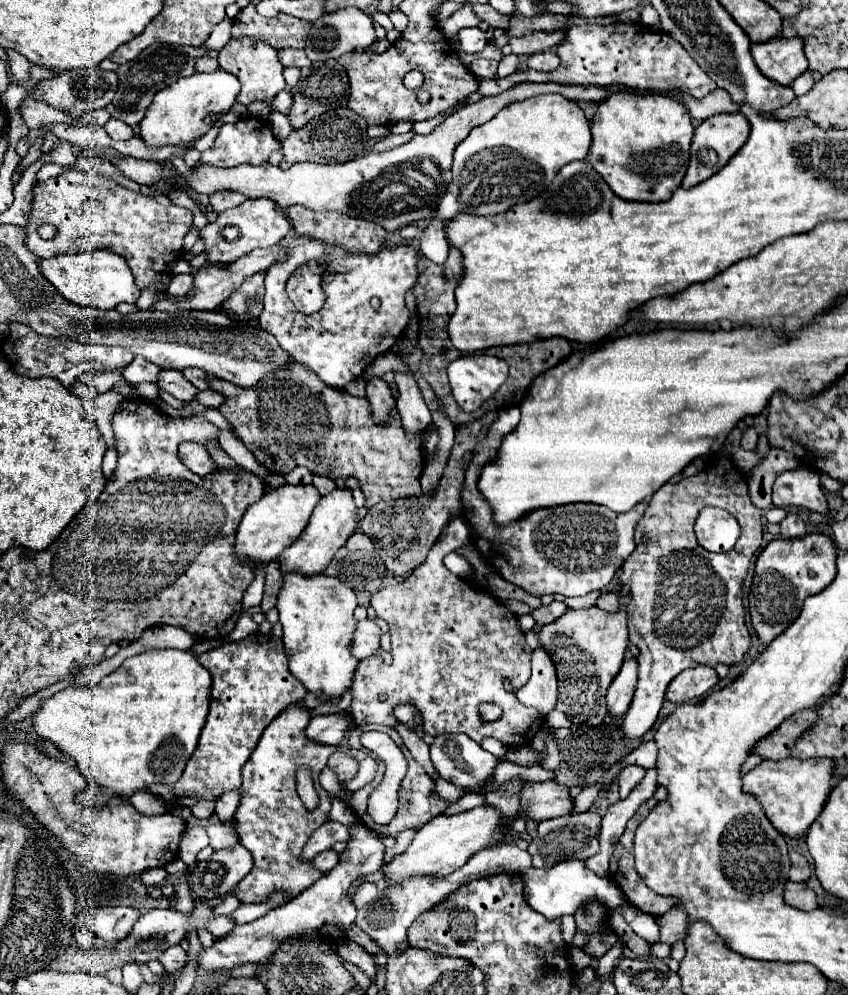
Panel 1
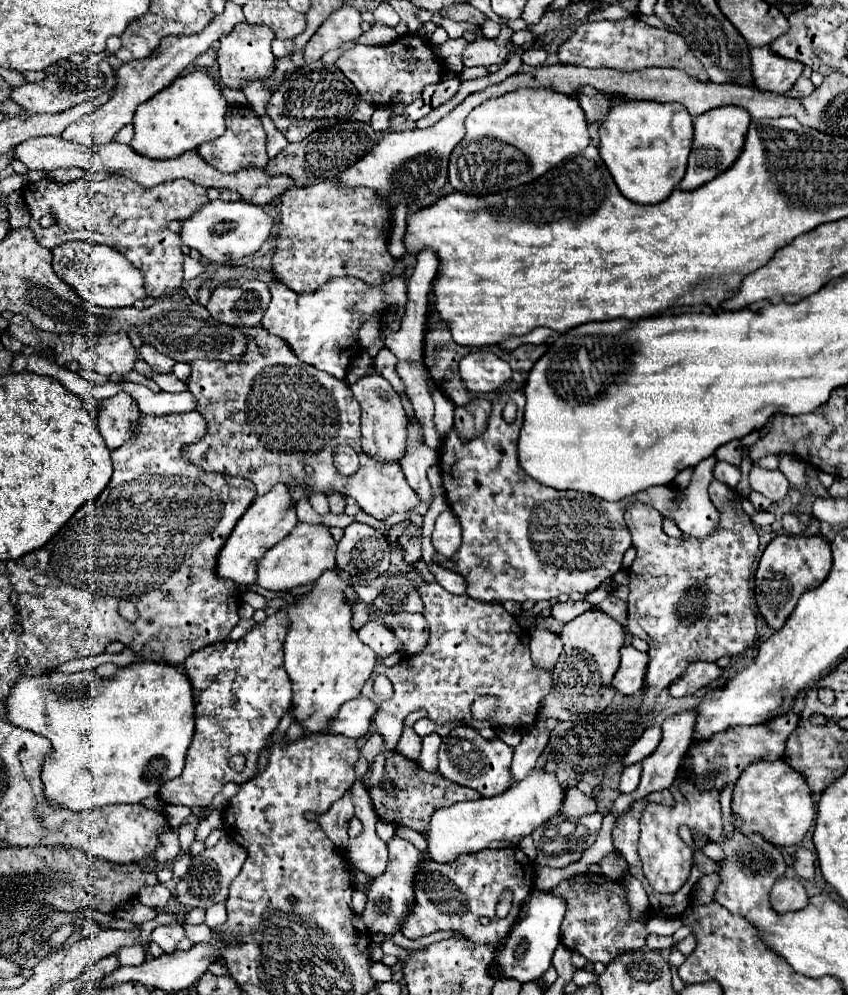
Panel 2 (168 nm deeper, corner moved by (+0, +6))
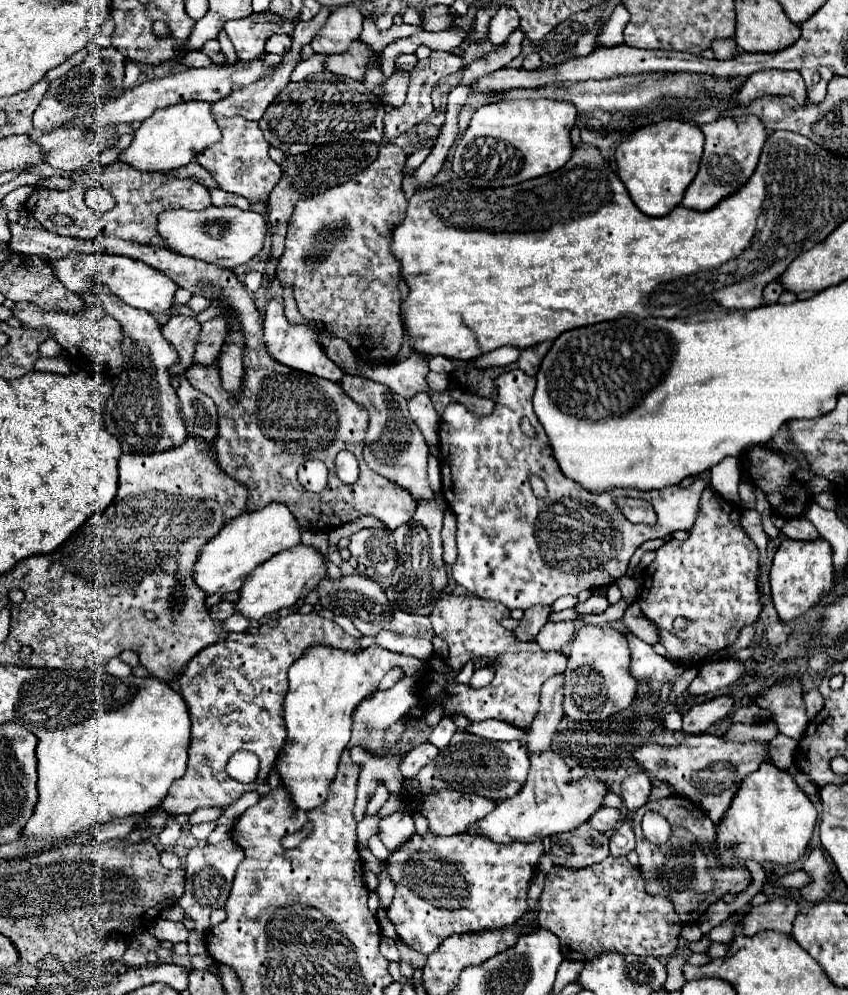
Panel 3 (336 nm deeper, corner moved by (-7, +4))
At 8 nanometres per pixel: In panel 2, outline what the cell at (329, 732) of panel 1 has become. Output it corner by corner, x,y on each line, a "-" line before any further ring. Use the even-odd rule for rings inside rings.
356,697
340,707
340,713
330,723
330,733
340,733
352,739
362,739
370,733
370,725
374,715
378,713
378,705
368,697

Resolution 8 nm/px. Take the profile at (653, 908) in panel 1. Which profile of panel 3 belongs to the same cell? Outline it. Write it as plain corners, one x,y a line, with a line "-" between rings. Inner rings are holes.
669,795
663,799
661,811
671,827
673,839
657,847
645,839
641,831
641,809
633,817
633,831
637,837
637,855
639,855
639,869
645,879
645,889
649,895
667,897
683,923
697,923
697,919
707,911
707,907
727,893
741,893
751,883
751,873
745,867
723,867
715,855
715,841
717,841
717,827
705,813
687,797

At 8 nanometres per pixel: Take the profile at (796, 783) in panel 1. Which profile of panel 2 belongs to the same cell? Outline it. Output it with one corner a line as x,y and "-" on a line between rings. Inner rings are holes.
758,761
742,771
740,779
734,785
732,813
736,827
742,835
762,835
768,843
776,847
790,847
804,839
812,821
814,821
814,803
806,781
798,771
786,767
780,761

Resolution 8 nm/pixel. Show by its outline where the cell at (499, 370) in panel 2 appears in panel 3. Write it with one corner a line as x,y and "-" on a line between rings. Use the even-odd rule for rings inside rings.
515,369
515,371
509,371
509,373
499,375
499,377
495,379
495,387
497,387
497,391
499,391
499,399
495,401
495,409
493,409
491,415
477,419
477,417
471,417
471,413
469,413
461,403
449,403
449,405
445,407
443,417
441,417
441,423
439,423
439,449
441,449
439,461
441,461
443,497
445,497
447,505
449,505
449,509
455,511
455,517
457,517
457,549
459,549
459,555
457,555
457,561
455,561
455,565
453,565
453,579
455,579
461,587
465,587
469,593
473,593
473,595
477,595
477,597
481,597
481,599
499,601
499,603
503,603
507,609
517,609
517,607
519,607
519,609
529,609
529,607
533,607
533,605
553,605
553,603
555,603
559,597
563,597
563,595
579,595
581,591
589,591
589,589
597,589
597,587
607,587
607,585
615,583
619,577
625,575
625,571
627,571
627,567
629,567
629,561
631,561
635,549
637,549
641,543
645,543
645,541
649,541
649,539
665,539
665,537
669,537
669,535
675,533
675,531
681,531
681,529
683,529
683,531
689,531
689,529
693,527
693,521
697,519
697,511
699,511
699,503
701,503
701,493
703,493
703,491
707,489
707,485
709,485
707,479
697,477
689,487
673,485
673,487
667,487
665,493
663,493
663,489
661,489
661,491
609,489
609,491
605,491
605,493
601,493
601,495
597,495
597,493
587,493
581,485
573,483
571,479
567,479
567,477
559,471
559,467
557,467
557,463
555,463
555,459
553,459
553,455
551,455
551,447
549,447
547,435
543,433
543,427
541,427
541,423
537,421
537,417
535,417
535,413
533,413
533,407
531,407
531,397
533,397
533,391
535,391
535,377
529,377
529,375
525,375
525,373
521,373
521,371
-
521,417
529,417
529,421
531,421
533,427
537,429
537,431
535,431
535,437
523,435
523,431
521,431
521,427
519,427
-
531,475
537,475
537,477
541,477
541,479
545,481
545,485
547,485
547,497
545,497
545,499
539,499
539,497
533,495
531,485
529,485
529,477
531,477
-
617,497
639,497
639,499
649,501
649,503
655,507
655,513
657,513
657,523
655,523
655,527
649,527
649,525
633,525
633,523
629,523
629,521
623,517
623,513
619,511
619,507
615,505
615,499
617,499

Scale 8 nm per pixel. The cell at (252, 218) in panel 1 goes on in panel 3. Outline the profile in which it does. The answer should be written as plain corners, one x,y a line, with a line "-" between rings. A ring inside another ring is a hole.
207,207
205,211
173,209
159,215
159,235
175,253
213,263
217,267
233,269
249,263
261,249
267,235
267,219
255,211
237,207

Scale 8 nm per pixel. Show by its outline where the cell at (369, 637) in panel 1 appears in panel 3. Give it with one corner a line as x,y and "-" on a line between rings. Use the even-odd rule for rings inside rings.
381,631
375,635
375,641
379,647
401,653
401,655
411,655
417,659
429,659
435,655
435,649
431,641
421,639
421,637
405,637
393,631

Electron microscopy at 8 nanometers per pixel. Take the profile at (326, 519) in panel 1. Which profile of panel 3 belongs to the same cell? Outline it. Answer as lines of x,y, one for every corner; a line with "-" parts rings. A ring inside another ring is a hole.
299,543
293,549
287,549
285,553
261,563
243,583
241,597
235,603
235,607
249,619
261,619
265,613
275,613
281,607
291,607
297,601
305,599
325,575
327,575
325,555
311,545

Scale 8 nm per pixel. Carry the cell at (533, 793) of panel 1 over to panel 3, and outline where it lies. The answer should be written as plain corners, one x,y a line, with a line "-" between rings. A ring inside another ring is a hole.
601,807
601,809
597,809
597,813
593,813
593,819
589,819
587,823
589,823
593,829
601,831
601,833
609,833
609,831
615,827
615,823
621,821
621,817
623,817
623,815
621,815
619,809

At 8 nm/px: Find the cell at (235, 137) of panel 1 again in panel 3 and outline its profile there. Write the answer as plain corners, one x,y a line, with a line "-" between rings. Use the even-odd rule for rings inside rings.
221,117
217,119
223,139
209,149
201,151
197,155
197,163
205,167
213,179
219,183
219,189
243,195
247,201
257,203
265,199
271,189
277,185
281,179
281,169
279,165
267,155
269,143
265,141
261,127
257,121
249,121
245,117

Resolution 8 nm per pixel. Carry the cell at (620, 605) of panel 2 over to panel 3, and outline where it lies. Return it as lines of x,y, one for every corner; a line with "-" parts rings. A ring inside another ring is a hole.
631,603
623,615
623,625
627,627
629,633
633,633
635,637
639,637
645,643
657,643
657,629
647,621
647,617
641,613
637,603

